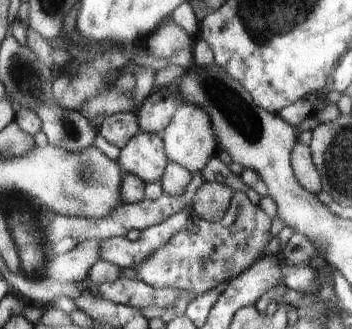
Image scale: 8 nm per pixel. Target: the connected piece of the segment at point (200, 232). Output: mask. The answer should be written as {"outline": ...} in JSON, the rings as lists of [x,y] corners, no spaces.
{"outline":[[[236,191],[233,196],[233,203],[230,204],[229,210],[222,220],[207,220],[198,218],[198,216],[190,215],[190,220],[186,224],[186,229],[180,230],[178,234],[174,234],[166,244],[152,252],[152,256],[144,262],[140,262],[136,266],[136,274],[138,278],[152,288],[176,288],[180,290],[188,290],[196,296],[203,295],[208,290],[218,286],[224,280],[230,280],[232,276],[240,276],[240,272],[244,272],[250,264],[256,262],[256,258],[260,258],[258,254],[266,248],[268,240],[272,240],[270,228],[270,218],[260,210],[258,206],[254,206],[246,194]]]}

